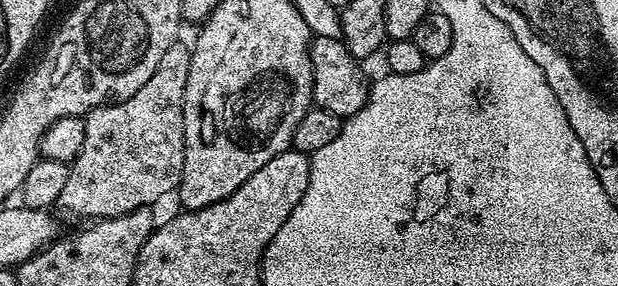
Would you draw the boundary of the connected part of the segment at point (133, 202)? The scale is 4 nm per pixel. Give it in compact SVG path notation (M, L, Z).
M176 43L164 51L160 63L156 63L156 71L152 71L152 79L148 79L136 95L126 101L101 105L85 114L84 147L80 147L77 157L69 162L70 174L64 191L60 191L59 210L67 209L78 217L89 219L123 217L125 213L153 206L153 201L177 190L184 167L184 87L188 87L191 51L189 44L182 44Z

